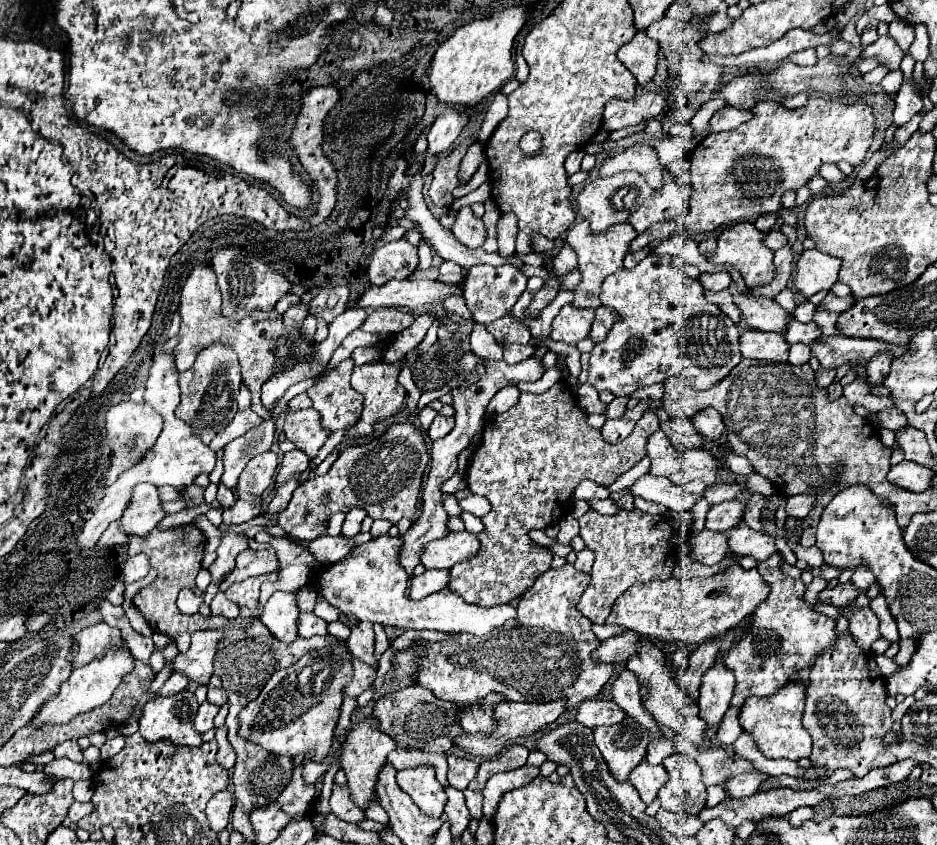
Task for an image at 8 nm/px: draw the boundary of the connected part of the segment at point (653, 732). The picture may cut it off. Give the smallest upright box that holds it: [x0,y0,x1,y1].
[612,669,664,739]

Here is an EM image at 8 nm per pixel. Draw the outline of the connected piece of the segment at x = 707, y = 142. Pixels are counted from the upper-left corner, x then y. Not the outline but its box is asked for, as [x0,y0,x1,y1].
[684,97,876,235]

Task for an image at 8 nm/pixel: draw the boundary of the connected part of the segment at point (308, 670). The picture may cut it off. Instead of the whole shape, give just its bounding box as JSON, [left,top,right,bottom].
[240,641,352,763]

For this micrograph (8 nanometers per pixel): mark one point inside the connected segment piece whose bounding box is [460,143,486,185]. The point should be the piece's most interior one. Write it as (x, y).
(475, 156)

